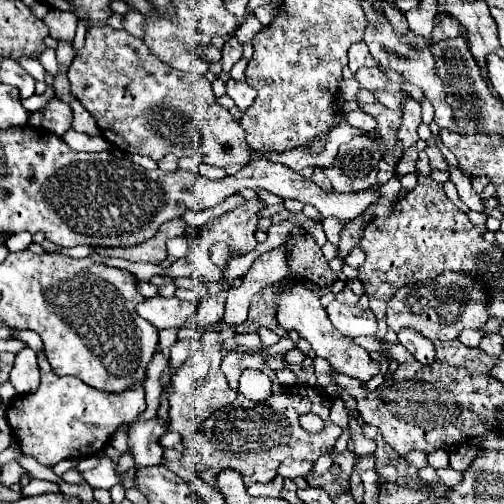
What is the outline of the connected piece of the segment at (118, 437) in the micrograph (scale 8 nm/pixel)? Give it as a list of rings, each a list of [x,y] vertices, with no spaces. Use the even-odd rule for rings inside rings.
[[[116,430],[112,436],[112,446],[118,452],[126,452],[128,450],[128,432],[126,430]]]

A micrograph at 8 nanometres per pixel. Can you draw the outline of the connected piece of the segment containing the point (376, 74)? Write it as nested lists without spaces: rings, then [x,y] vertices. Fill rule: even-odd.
[[[360,68],[356,72],[356,80],[360,82],[362,88],[370,90],[370,92],[378,92],[382,88],[386,88],[386,82],[388,82],[388,76],[382,68]]]

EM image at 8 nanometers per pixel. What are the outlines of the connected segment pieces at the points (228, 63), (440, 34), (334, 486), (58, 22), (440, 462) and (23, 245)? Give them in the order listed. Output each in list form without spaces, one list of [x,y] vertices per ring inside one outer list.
[[[230,36],[228,40],[226,40],[226,44],[224,44],[224,48],[222,48],[222,68],[224,68],[224,72],[230,72],[230,68],[238,62],[242,58],[242,44],[234,38],[234,36]]]
[[[444,16],[444,18],[436,24],[430,42],[434,42],[434,40],[446,40],[446,38],[456,38],[462,30],[464,30],[464,28],[460,26],[460,22],[456,22],[454,18]]]
[[[338,468],[338,474],[332,474],[330,470],[324,472],[324,474],[320,474],[320,476],[314,474],[314,472],[310,472],[310,474],[306,474],[306,480],[308,480],[310,486],[324,488],[332,498],[334,498],[336,494],[340,494],[340,492],[344,492],[344,490],[350,488],[350,484],[348,484],[348,474],[344,474],[340,468]]]
[[[50,10],[44,16],[44,22],[50,28],[50,36],[54,40],[66,40],[66,42],[74,40],[74,32],[76,32],[76,26],[78,26],[76,14],[60,12],[60,10]]]
[[[436,450],[432,454],[428,454],[428,464],[432,468],[446,468],[450,462],[448,462],[448,452],[444,450]]]
[[[21,232],[11,235],[5,243],[10,252],[26,250],[32,243],[32,235],[29,232]]]

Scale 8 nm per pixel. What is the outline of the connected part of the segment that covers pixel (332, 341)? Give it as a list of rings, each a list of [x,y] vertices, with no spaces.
[[[294,286],[290,292],[284,292],[280,298],[278,298],[278,314],[276,314],[276,320],[278,324],[290,332],[290,330],[296,330],[302,338],[306,338],[312,346],[312,350],[316,352],[316,356],[320,358],[326,358],[332,366],[334,372],[338,374],[344,374],[344,376],[350,376],[350,378],[356,378],[360,380],[362,384],[366,384],[372,376],[376,376],[380,372],[380,362],[374,360],[362,346],[358,346],[352,338],[340,334],[328,320],[328,314],[324,310],[324,306],[320,304],[318,296],[308,290],[306,286]]]

